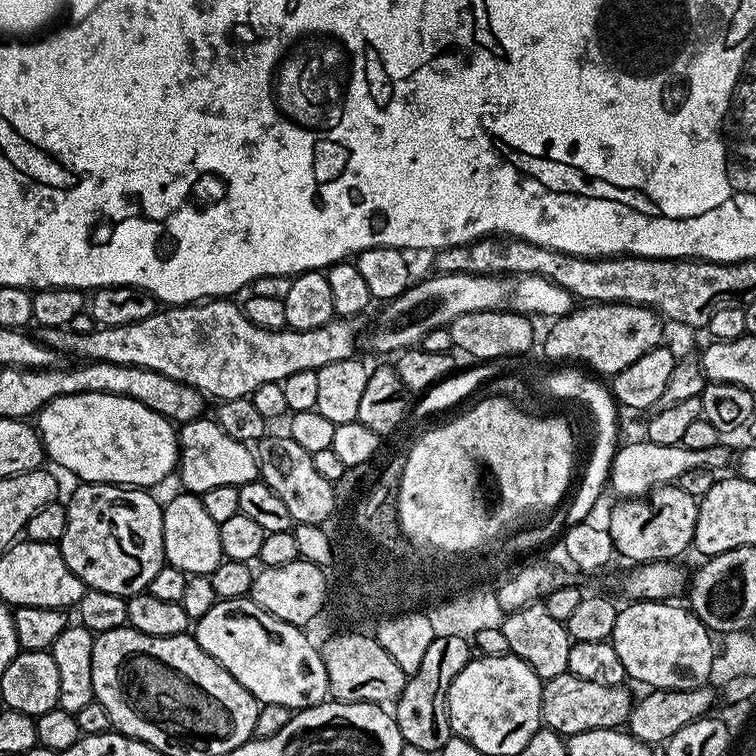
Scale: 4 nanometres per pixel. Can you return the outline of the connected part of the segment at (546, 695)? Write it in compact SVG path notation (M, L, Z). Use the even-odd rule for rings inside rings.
M568 671L554 678L543 681L540 693L540 718L543 727L557 732L565 738L582 734L586 730L620 728L632 713L634 696L627 692L627 687L615 684L602 686L602 682L586 682Z

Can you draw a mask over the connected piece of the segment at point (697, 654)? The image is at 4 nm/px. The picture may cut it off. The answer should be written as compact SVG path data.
M637 600L628 602L617 611L614 630L610 643L618 650L618 658L622 658L625 677L629 681L637 680L640 684L648 684L649 689L665 688L671 692L703 688L713 679L712 645L713 633L687 607L676 602L662 600Z

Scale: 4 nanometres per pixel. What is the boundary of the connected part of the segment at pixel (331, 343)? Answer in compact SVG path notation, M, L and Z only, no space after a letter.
M213 298L203 302L194 304L177 304L175 306L164 306L159 310L150 314L148 318L142 321L130 322L129 325L110 325L108 327L93 327L93 332L72 332L71 327L66 328L40 328L38 338L47 348L52 348L57 354L64 352L72 356L80 356L83 361L91 362L93 360L105 360L111 364L118 366L138 366L146 370L154 370L158 374L166 374L166 378L174 378L178 382L182 382L186 386L194 386L199 392L203 392L205 397L212 398L216 396L217 401L229 400L230 398L242 398L243 396L251 397L264 384L279 384L286 378L290 378L290 374L298 374L298 370L316 370L322 366L330 366L330 362L342 362L343 360L353 359L357 355L356 352L356 332L351 328L349 321L344 318L333 318L326 326L318 326L314 330L294 330L293 328L279 328L278 330L264 330L262 326L254 326L254 322L250 322L250 318L246 318L243 307L239 303L233 302L228 298Z

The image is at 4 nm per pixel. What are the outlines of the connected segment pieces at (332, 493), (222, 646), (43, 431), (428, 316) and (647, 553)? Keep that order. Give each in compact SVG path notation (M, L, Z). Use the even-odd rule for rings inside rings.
M287 434L274 436L261 440L258 445L259 479L282 498L296 524L327 525L336 508L337 485L318 472L313 453L302 450L302 446Z
M247 596L242 599L219 599L206 614L195 621L192 635L202 650L218 661L240 685L250 690L261 705L283 705L297 712L321 704L329 697L329 679L319 647L312 644L303 632L305 631L299 625L274 618Z
M83 392L82 394L70 394L69 396L59 396L50 402L46 402L44 407L34 416L34 427L40 434L40 440L44 444L44 451L49 461L53 460L57 464L57 469L65 468L68 472L73 472L77 476L77 481L89 484L119 484L121 486L131 486L133 488L143 488L145 490L155 489L155 484L160 484L168 475L177 471L180 462L180 441L178 439L178 428L173 421L167 420L162 414L142 406L134 398L125 396L115 396L105 392Z
M432 274L421 284L413 283L398 298L387 301L372 324L372 337L368 344L376 352L399 354L407 349L423 345L430 330L447 328L462 314L474 314L482 310L513 312L529 318L548 316L555 318L571 312L574 297L562 286L538 274L514 274L513 276L475 276L474 274Z
M675 483L653 488L646 496L624 498L608 516L606 527L617 553L636 564L655 560L676 560L692 548L694 526L698 522L697 497L686 494Z

